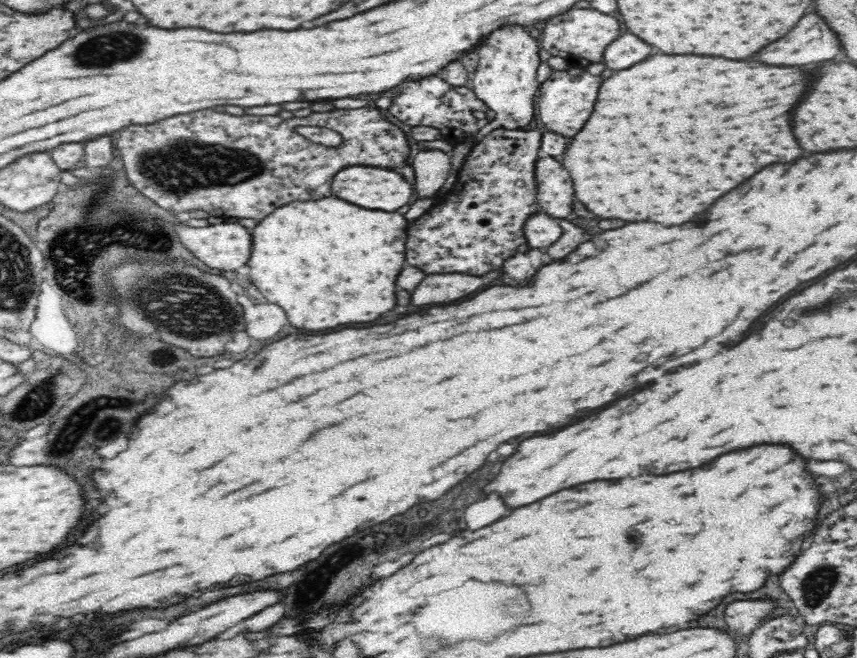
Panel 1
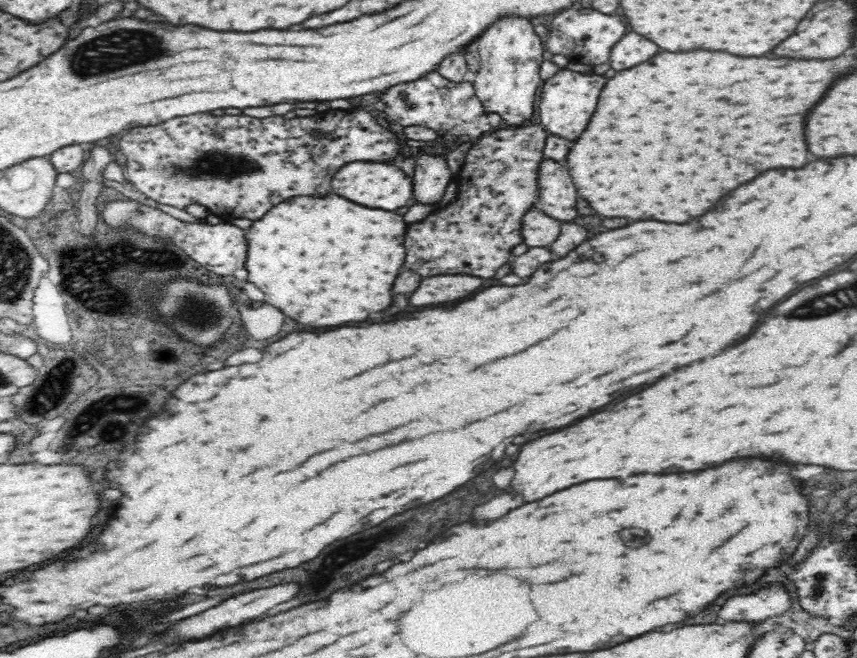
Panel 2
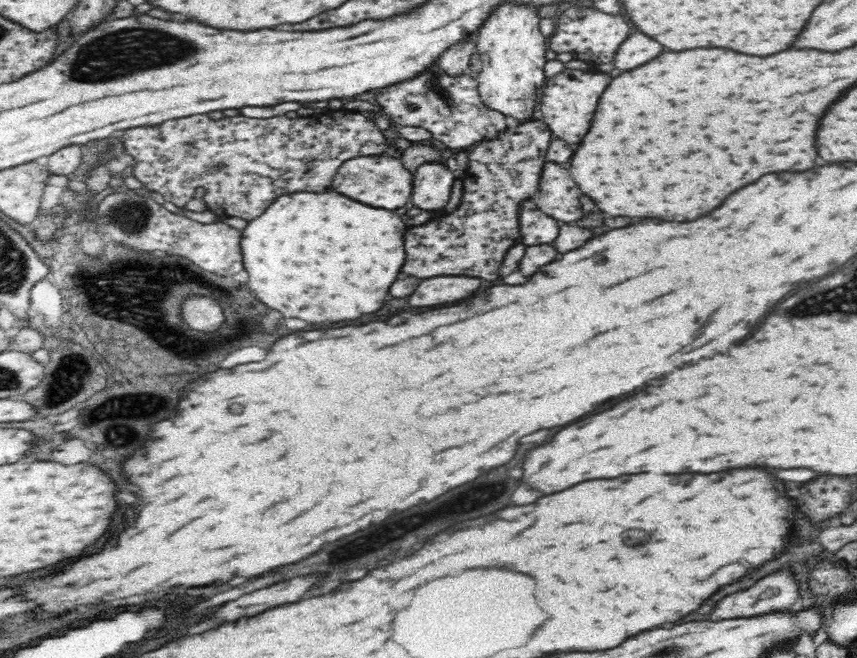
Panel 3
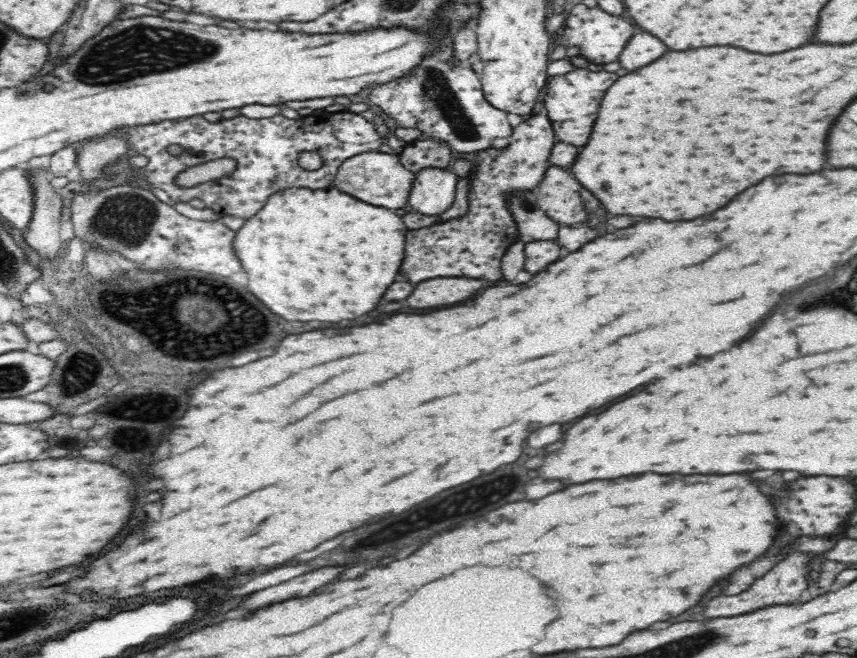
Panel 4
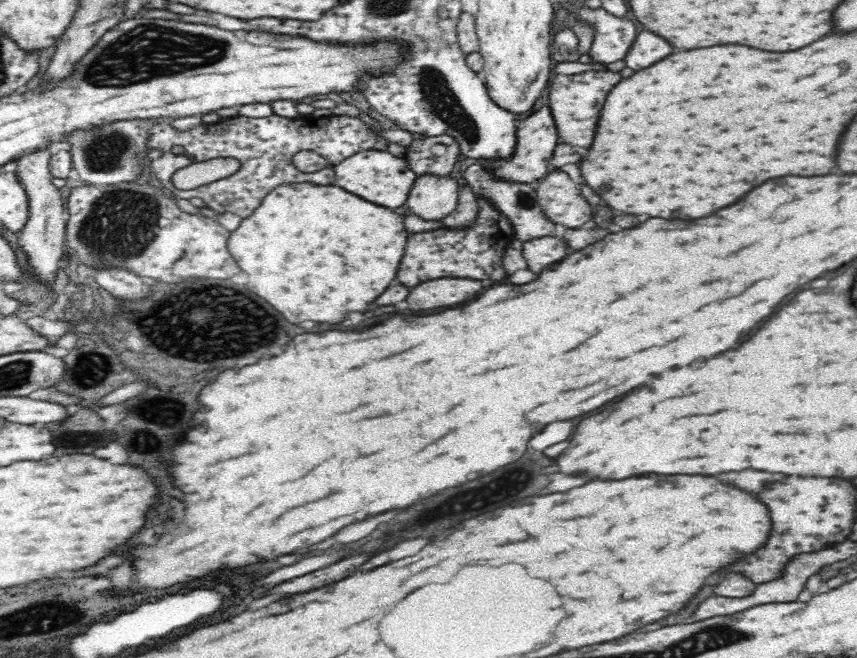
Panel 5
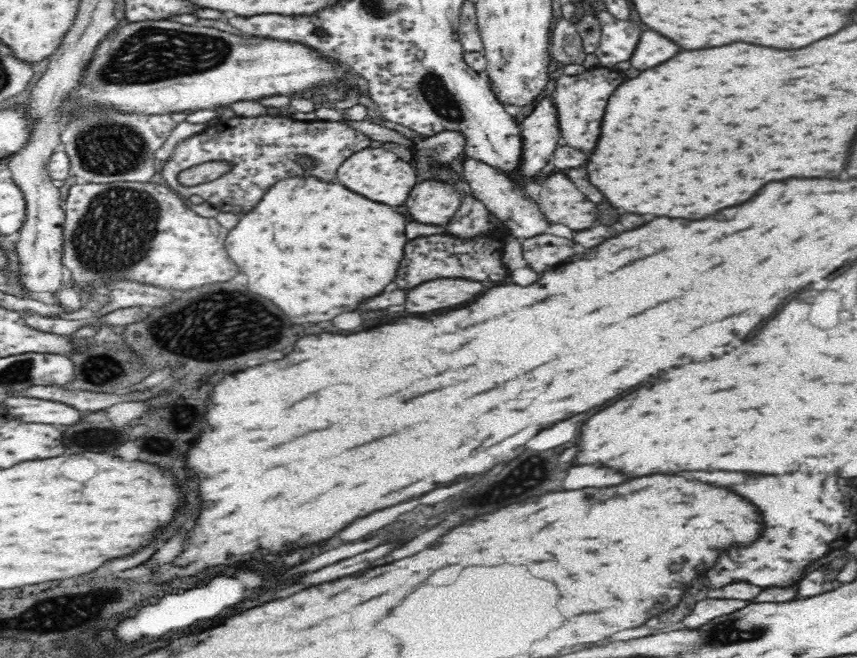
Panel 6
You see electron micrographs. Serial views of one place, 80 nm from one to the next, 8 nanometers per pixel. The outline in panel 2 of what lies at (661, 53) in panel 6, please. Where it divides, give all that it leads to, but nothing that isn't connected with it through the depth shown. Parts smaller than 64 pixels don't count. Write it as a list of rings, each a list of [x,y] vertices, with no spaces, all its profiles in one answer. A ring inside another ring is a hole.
[[[630,32],[630,34],[624,34],[624,38],[616,42],[616,46],[612,46],[610,66],[614,70],[626,70],[640,62],[650,60],[658,52],[660,48],[654,42],[648,42],[644,36]]]

